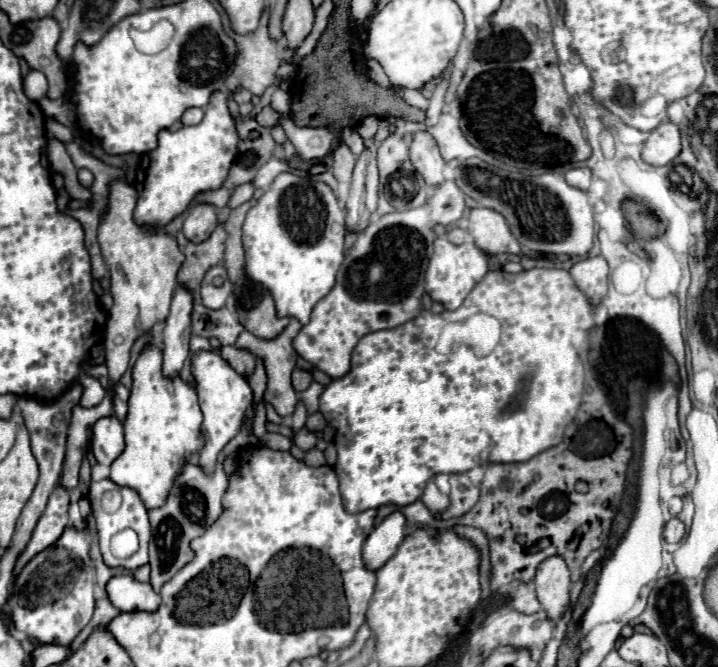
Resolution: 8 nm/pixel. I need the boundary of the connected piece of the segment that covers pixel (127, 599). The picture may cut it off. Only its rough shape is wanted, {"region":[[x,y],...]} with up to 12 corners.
{"region":[[112,576],[110,602],[120,612],[154,612],[162,602],[150,582]]}

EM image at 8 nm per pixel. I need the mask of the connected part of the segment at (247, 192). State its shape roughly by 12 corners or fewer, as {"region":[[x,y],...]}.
{"region":[[242,184],[230,196],[228,208],[238,208],[254,196],[252,184]]}

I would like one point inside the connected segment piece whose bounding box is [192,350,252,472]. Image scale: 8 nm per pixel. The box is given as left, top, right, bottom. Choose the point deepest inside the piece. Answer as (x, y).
(224, 396)

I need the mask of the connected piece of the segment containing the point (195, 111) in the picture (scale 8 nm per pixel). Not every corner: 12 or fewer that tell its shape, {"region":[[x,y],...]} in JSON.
{"region":[[188,108],[182,114],[184,126],[200,124],[204,108]]}

